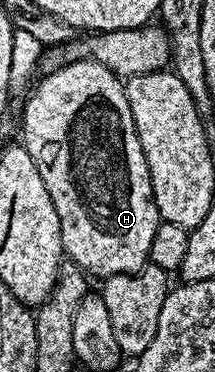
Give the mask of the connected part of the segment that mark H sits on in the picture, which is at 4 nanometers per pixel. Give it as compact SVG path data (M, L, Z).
M81 58L79 62L70 62L58 70L49 71L47 78L35 88L22 110L22 138L21 145L26 147L28 156L36 164L40 172L40 180L44 180L44 188L48 188L48 196L52 196L52 208L56 208L56 216L60 216L60 232L62 233L62 249L65 257L75 262L87 275L105 280L117 274L134 274L150 262L150 249L152 248L152 236L156 236L156 228L159 224L158 209L152 192L152 180L148 172L148 164L144 156L144 148L140 148L140 136L136 132L136 124L132 120L132 108L128 108L128 96L123 79L114 74L99 62L92 58Z

